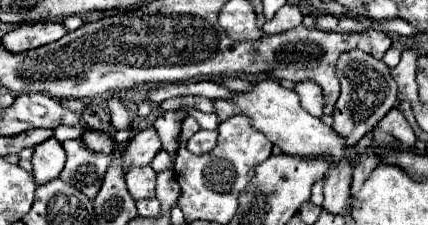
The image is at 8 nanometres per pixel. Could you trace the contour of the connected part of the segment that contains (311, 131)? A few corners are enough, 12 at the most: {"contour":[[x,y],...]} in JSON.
{"contour":[[260,80],[214,100],[218,122],[246,114],[284,154],[358,162],[294,90]]}

